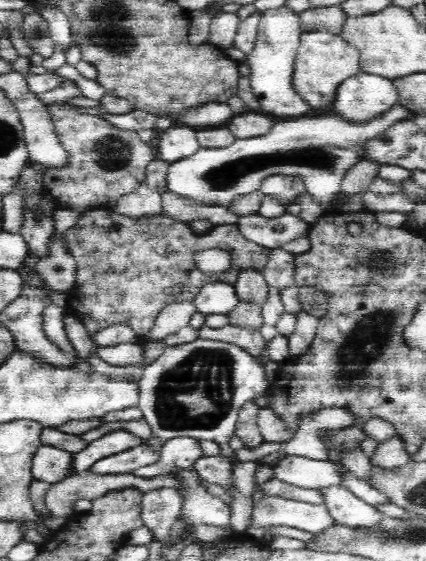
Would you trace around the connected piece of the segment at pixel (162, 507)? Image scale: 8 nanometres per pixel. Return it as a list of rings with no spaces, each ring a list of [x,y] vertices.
[[[158,488],[146,492],[142,500],[142,520],[152,530],[154,539],[166,541],[169,531],[182,515],[180,492],[174,488]]]

